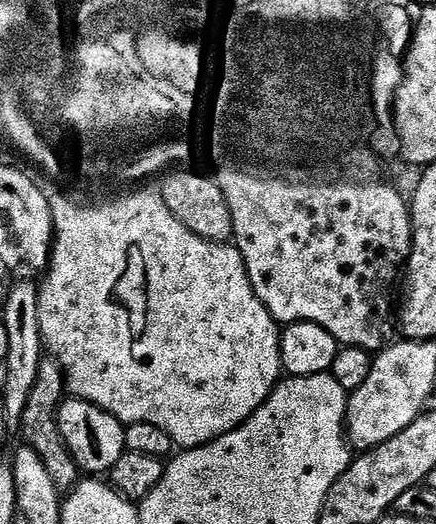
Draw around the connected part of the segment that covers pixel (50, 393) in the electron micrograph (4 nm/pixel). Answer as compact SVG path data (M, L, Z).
M43 359L36 374L36 384L32 386L32 394L28 394L28 404L24 406L20 425L20 433L22 432L23 438L26 439L23 441L29 448L36 450L36 454L40 454L40 462L44 462L48 475L52 477L52 482L56 482L56 490L59 494L73 490L74 485L80 479L78 463L72 458L70 446L58 429L58 408L62 405L66 391L66 377L57 360Z

